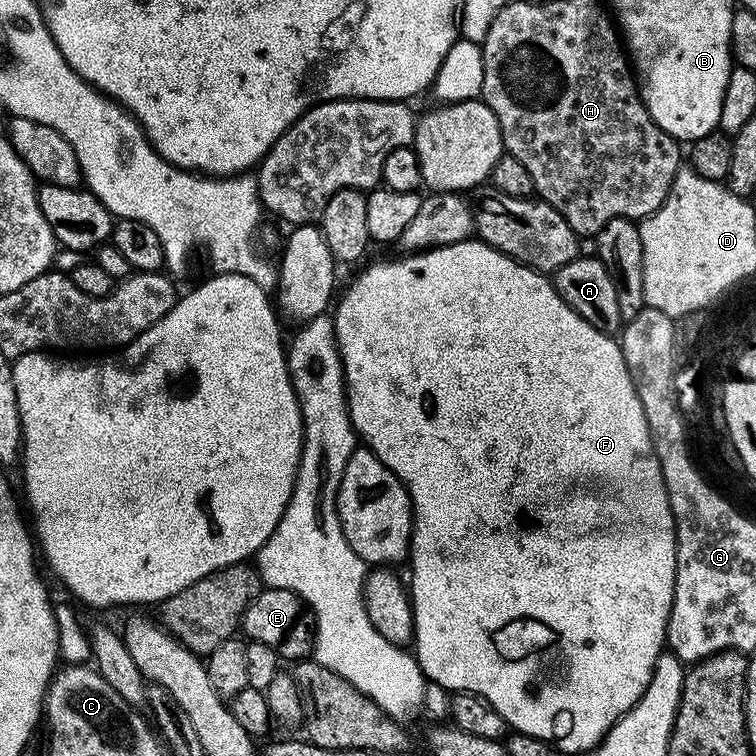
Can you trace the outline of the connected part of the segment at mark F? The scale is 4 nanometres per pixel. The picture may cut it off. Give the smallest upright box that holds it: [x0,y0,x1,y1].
[334,238,676,754]

